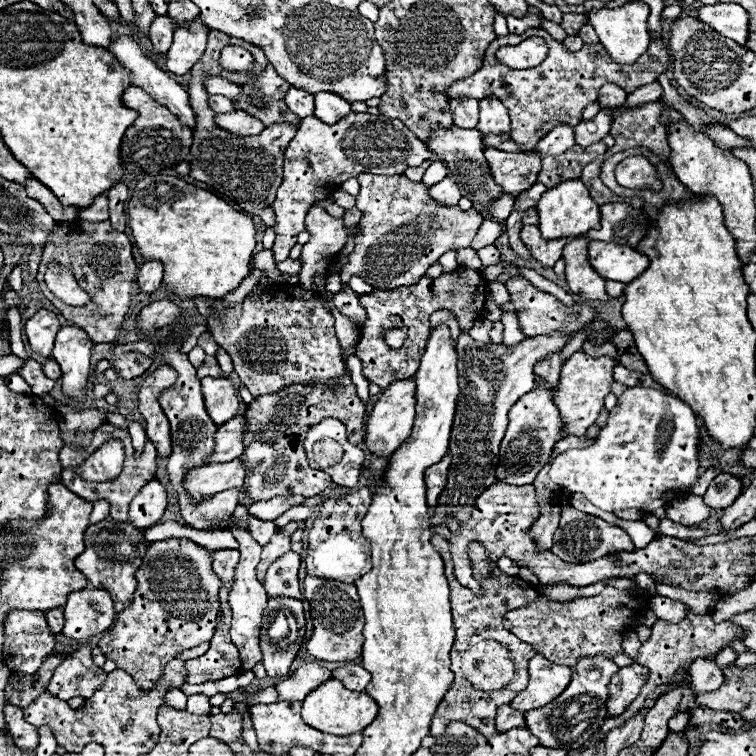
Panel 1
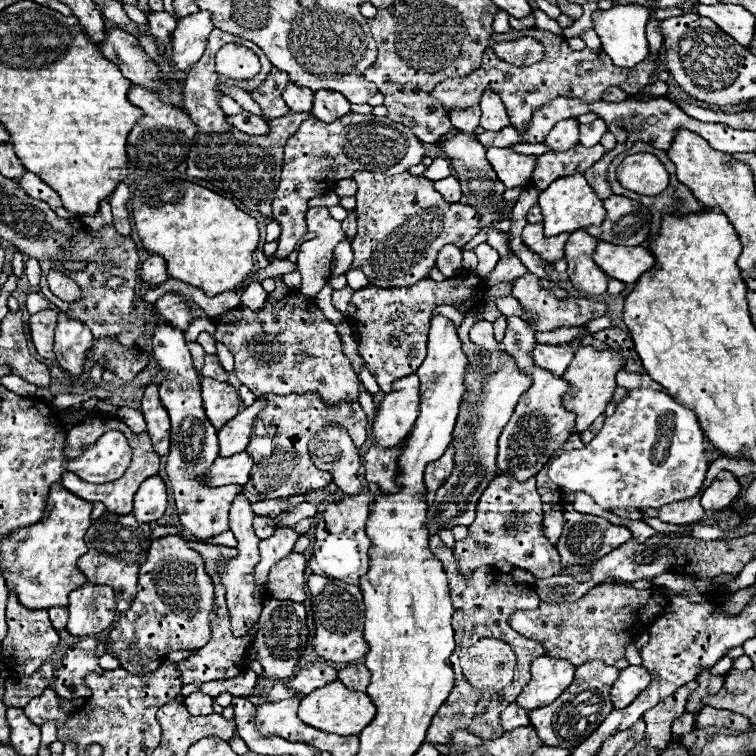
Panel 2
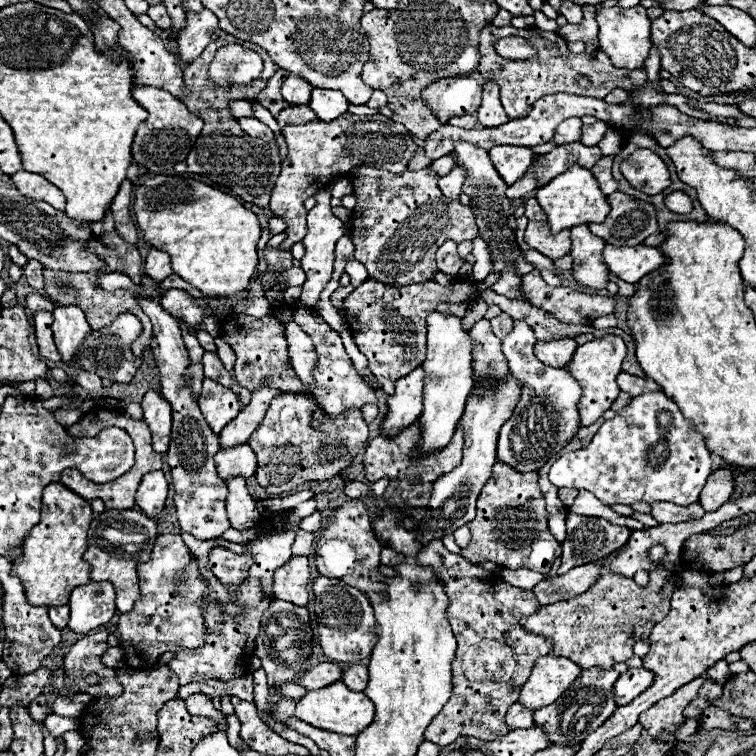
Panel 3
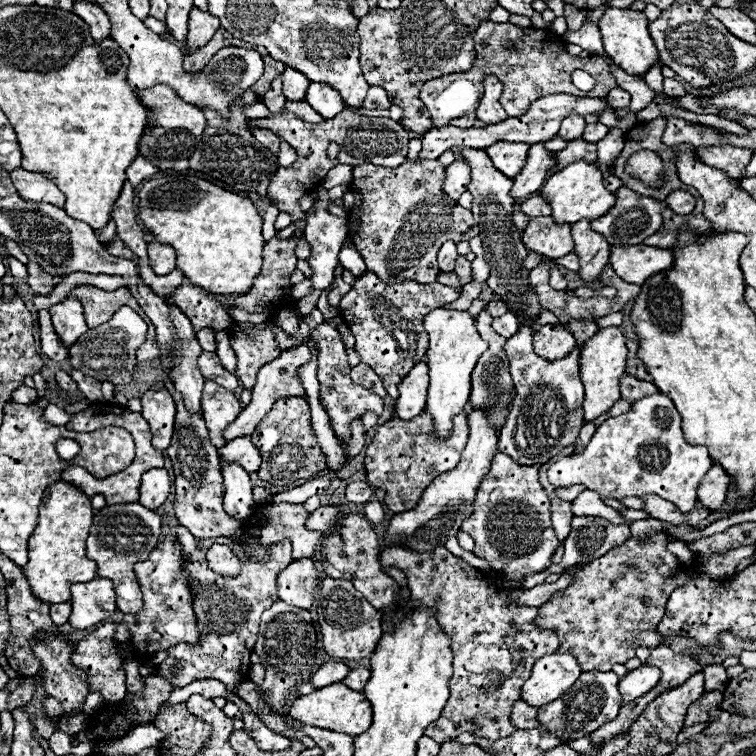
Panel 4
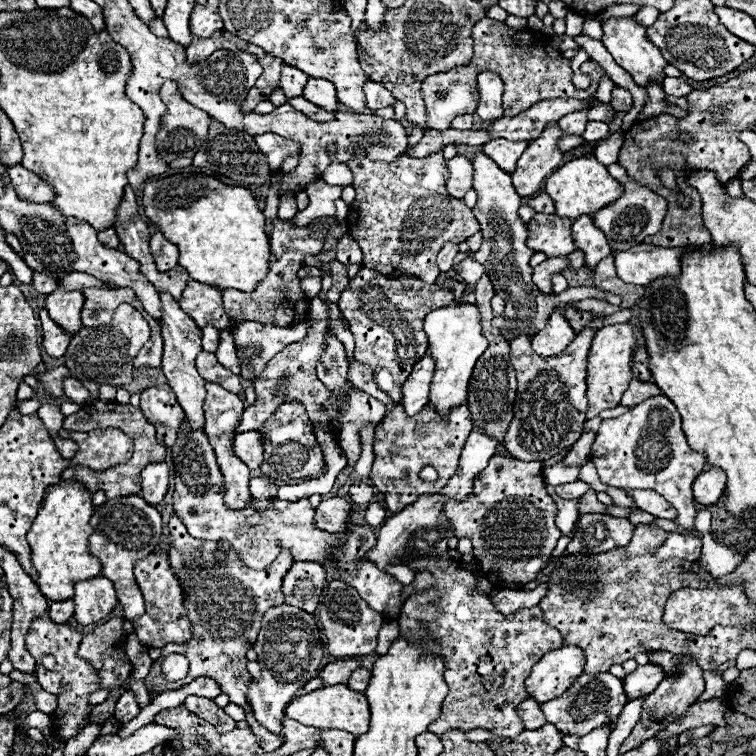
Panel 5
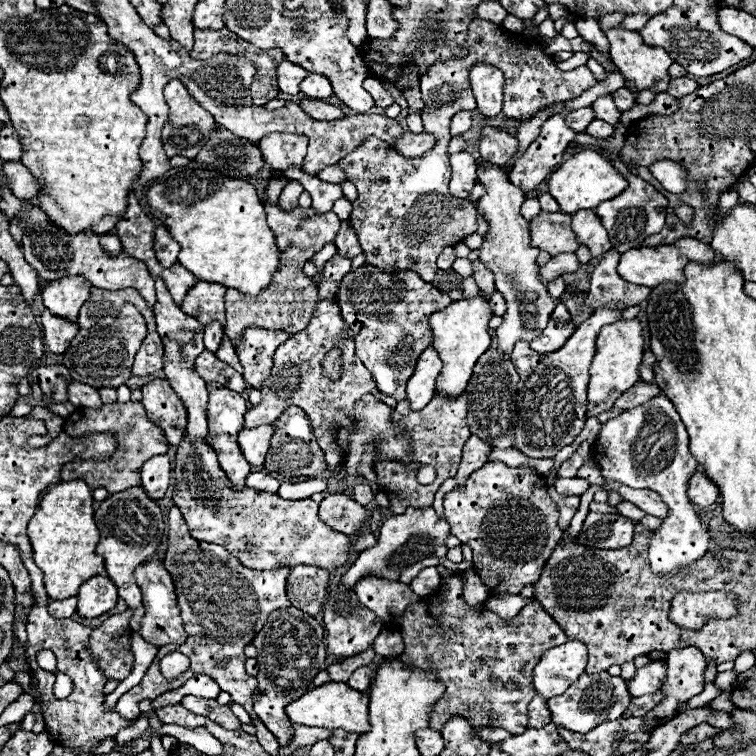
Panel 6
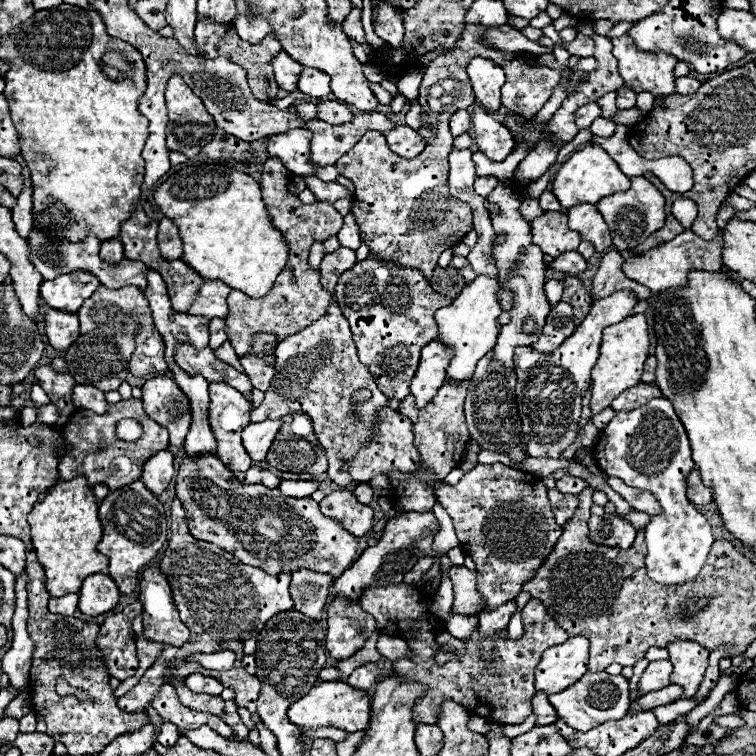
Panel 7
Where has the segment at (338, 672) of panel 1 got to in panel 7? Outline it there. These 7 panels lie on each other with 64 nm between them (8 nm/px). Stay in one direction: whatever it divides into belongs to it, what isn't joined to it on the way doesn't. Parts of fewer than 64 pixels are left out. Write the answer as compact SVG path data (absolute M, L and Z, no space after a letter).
M364 664L356 668L356 672L352 672L346 682L358 690L368 690L376 682L378 676L380 676L380 670L376 664Z

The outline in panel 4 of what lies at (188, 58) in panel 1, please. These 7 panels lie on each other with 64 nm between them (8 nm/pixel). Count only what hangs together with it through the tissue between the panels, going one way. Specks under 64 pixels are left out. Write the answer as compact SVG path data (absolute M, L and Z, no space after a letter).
M194 8L190 12L188 38L184 42L184 50L194 52L198 48L204 48L204 44L208 44L208 40L212 38L212 34L218 28L220 28L220 20L216 16L212 16L210 12L200 12L198 8Z

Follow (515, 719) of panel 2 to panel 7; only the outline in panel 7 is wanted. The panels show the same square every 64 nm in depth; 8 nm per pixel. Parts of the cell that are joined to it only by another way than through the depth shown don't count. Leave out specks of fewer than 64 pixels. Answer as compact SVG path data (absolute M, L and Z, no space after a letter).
M536 692L532 698L532 712L536 716L536 724L554 724L556 712L552 704L548 704L548 696L544 692Z

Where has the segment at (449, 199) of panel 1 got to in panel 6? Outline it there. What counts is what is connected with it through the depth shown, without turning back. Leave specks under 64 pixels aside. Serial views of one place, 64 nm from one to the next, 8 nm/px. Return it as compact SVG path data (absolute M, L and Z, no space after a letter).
M456 152L450 154L450 166L452 166L450 194L466 200L476 184L476 162L468 152Z

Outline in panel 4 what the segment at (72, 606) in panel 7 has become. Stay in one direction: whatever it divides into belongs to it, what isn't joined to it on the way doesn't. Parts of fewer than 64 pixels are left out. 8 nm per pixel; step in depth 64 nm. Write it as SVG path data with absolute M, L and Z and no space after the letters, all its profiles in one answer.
M64 602L64 604L52 604L50 606L50 616L52 616L52 622L56 626L62 626L68 622L68 616L70 616L70 602Z

